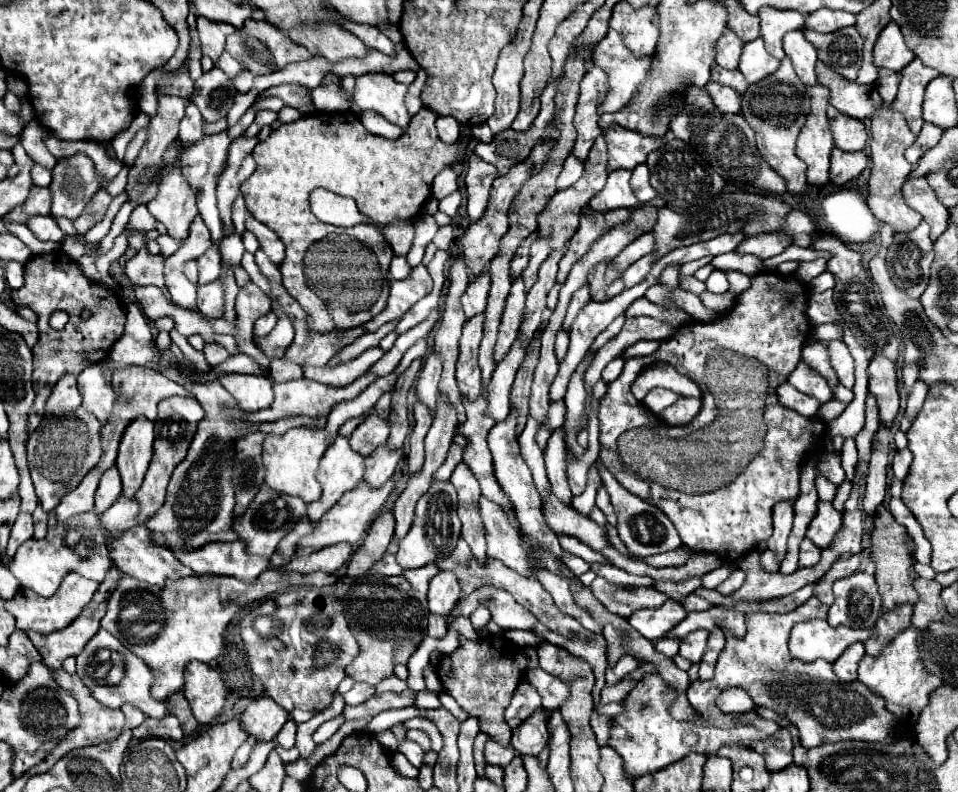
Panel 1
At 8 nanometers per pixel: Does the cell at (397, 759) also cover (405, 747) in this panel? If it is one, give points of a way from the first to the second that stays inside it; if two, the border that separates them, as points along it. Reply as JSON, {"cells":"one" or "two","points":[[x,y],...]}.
{"cells":"two","points":[[396,751],[399,751],[401,752],[401,754],[404,754],[407,757],[407,760],[409,760],[410,765],[420,768]]}

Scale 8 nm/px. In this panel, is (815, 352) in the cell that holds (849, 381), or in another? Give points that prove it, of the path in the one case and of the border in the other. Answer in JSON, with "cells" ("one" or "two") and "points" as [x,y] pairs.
{"cells":"two","points":[[826,342],[828,344],[828,353],[830,356],[831,366],[835,369],[835,372],[837,373],[839,383]]}

